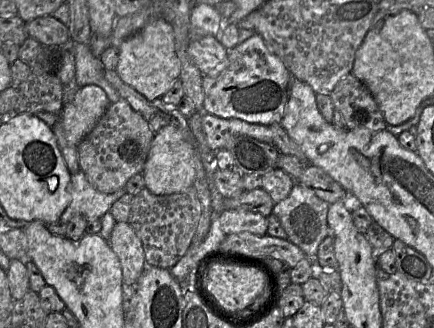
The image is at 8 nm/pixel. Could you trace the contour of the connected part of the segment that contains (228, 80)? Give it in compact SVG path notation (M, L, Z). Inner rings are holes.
M255 33L228 51L228 65L216 77L203 77L203 112L221 118L237 118L262 125L280 124L292 75L280 58Z

